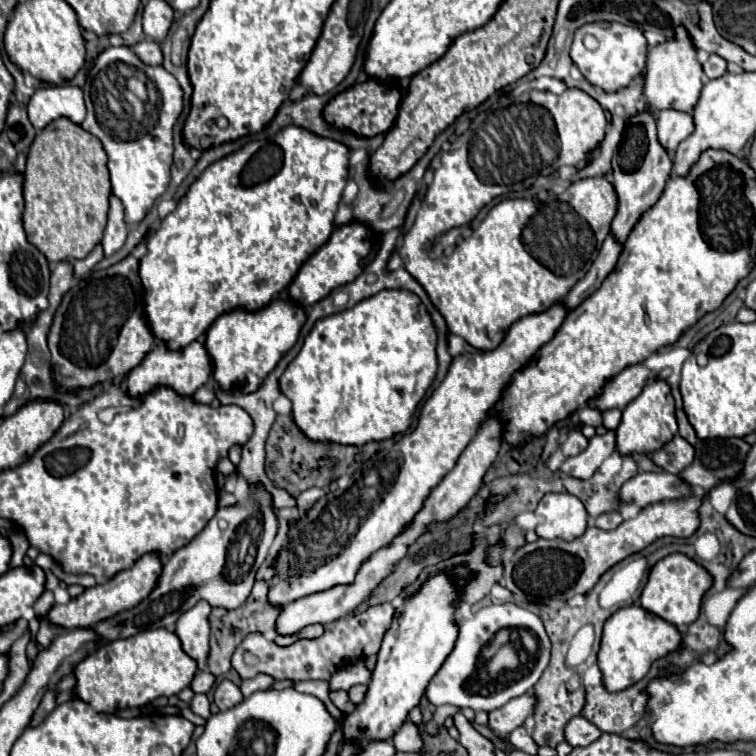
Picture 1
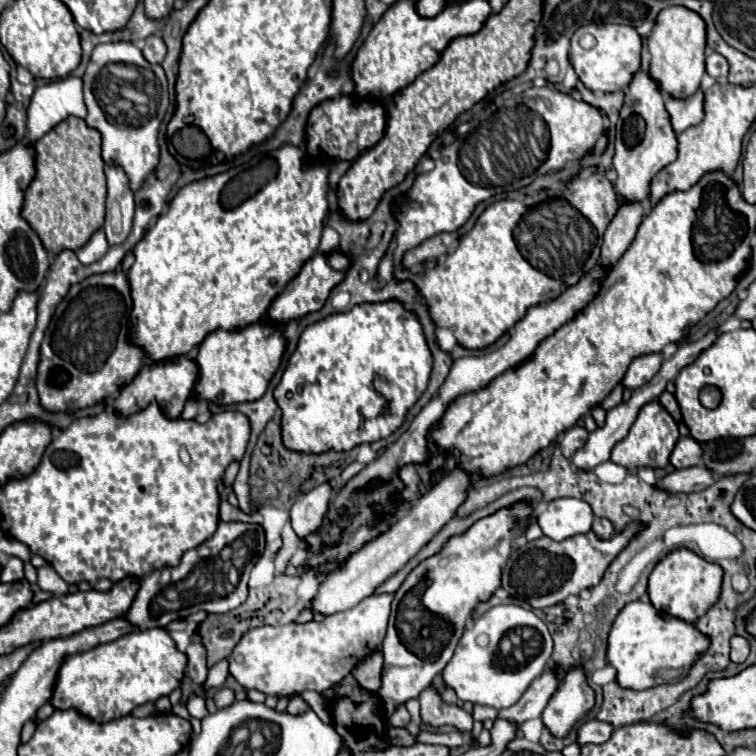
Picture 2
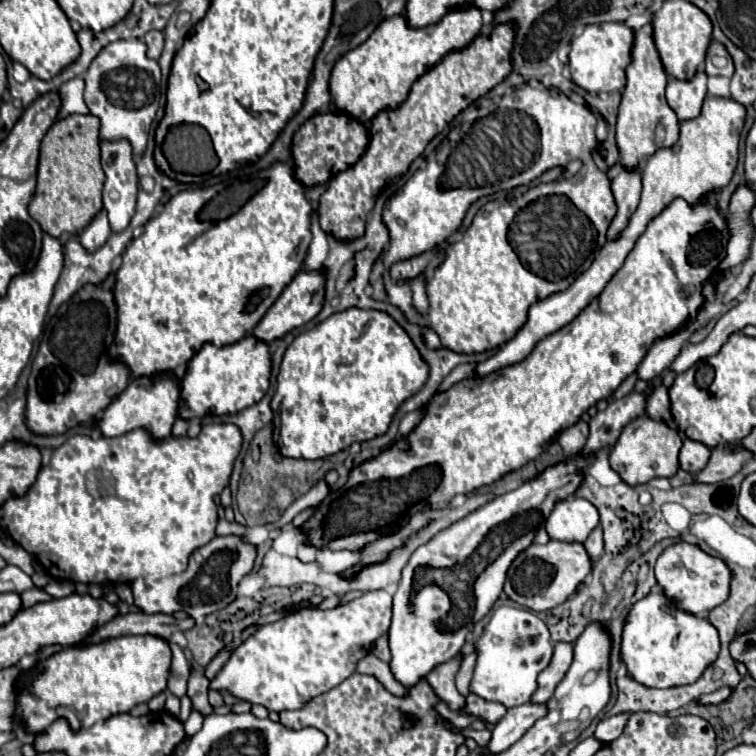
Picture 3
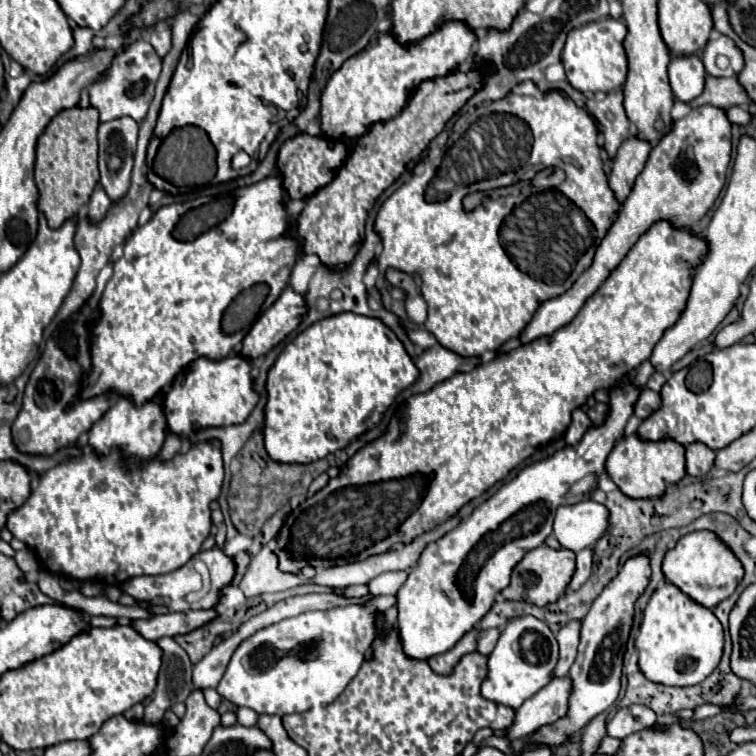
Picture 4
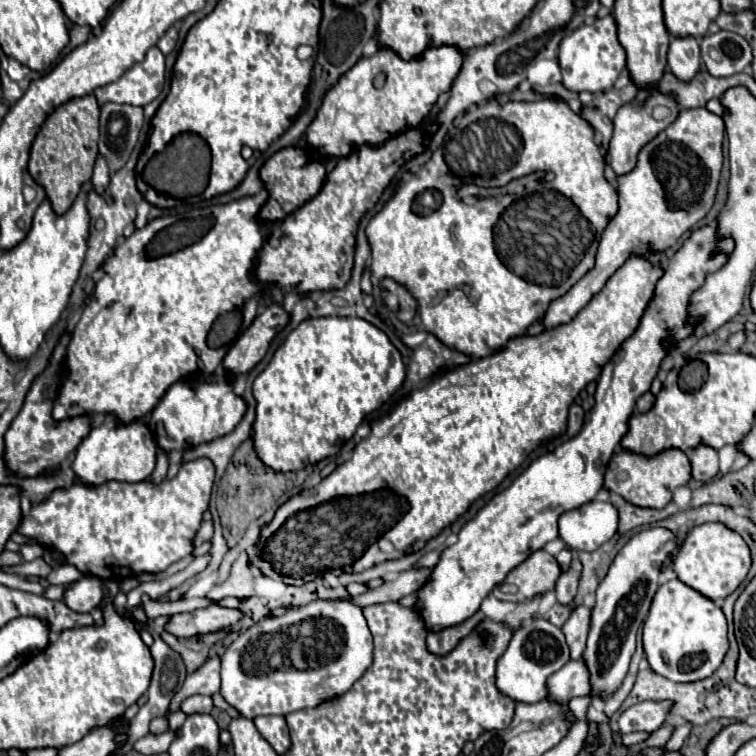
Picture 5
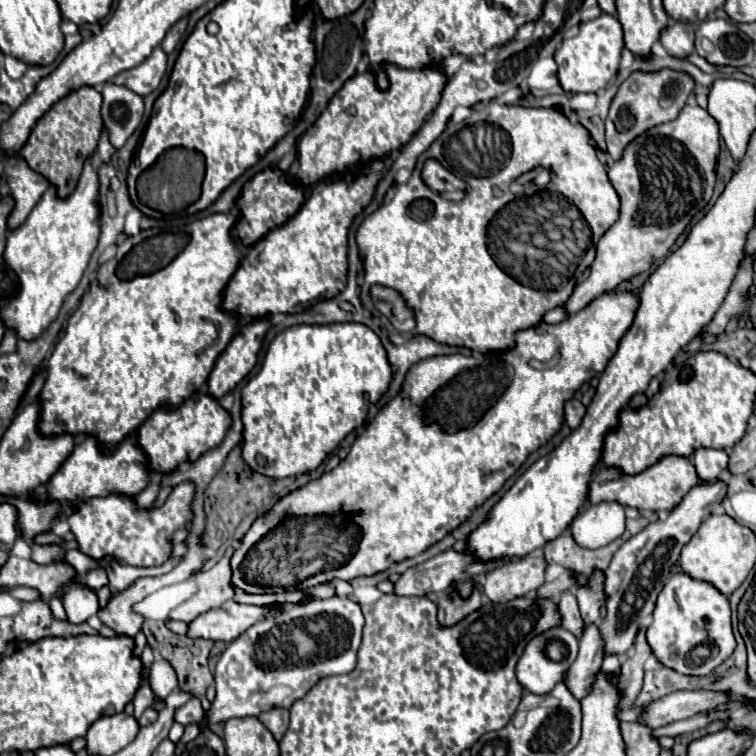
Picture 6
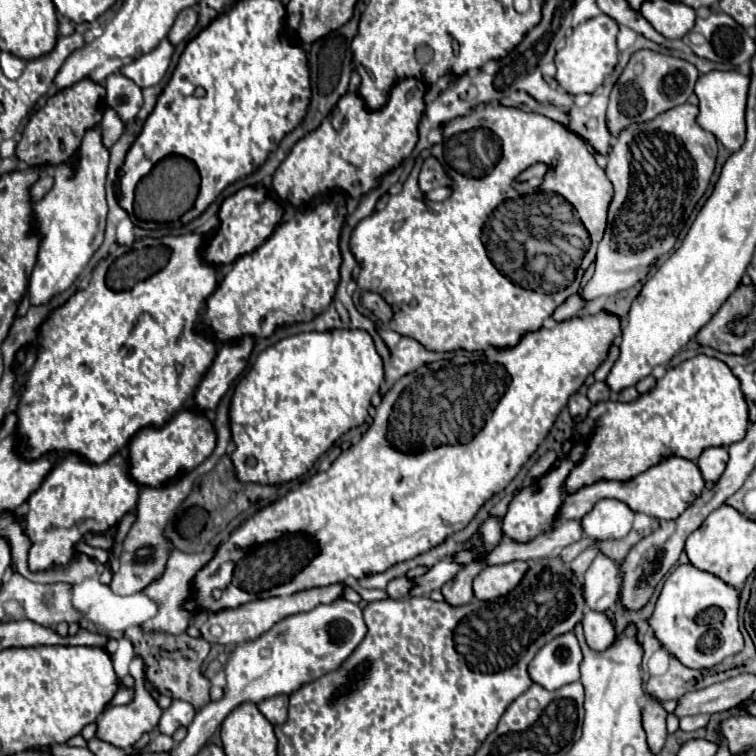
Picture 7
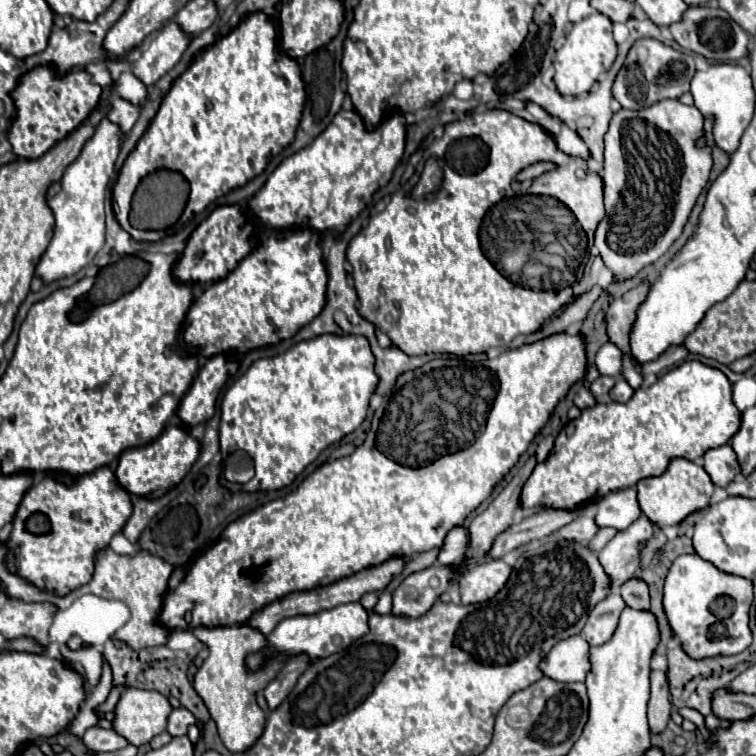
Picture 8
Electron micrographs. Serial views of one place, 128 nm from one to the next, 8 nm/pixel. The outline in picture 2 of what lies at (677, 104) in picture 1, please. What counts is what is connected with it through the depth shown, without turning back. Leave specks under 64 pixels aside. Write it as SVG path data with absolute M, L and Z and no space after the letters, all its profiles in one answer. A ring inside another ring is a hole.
M668 6L658 14L658 20L648 38L652 54L650 76L660 84L662 94L688 98L692 96L704 74L704 50L706 50L706 22L700 14L684 6Z

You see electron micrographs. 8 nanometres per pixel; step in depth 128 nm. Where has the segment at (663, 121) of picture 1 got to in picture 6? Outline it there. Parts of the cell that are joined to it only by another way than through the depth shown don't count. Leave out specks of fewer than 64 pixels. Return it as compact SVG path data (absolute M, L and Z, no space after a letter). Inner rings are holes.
M672 20L672 24L664 28L664 34L660 34L660 42L668 50L668 54L678 56L678 58L686 58L690 52L694 52L694 26L692 26L692 22Z

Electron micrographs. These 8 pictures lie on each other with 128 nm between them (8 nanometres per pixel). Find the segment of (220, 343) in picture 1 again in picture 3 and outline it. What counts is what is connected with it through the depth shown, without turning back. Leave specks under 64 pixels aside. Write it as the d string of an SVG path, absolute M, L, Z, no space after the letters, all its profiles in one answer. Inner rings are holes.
M246 336L240 342L222 348L214 344L204 344L202 350L188 362L188 368L180 378L178 418L192 420L206 414L236 414L260 402L264 392L268 390L268 378L270 354L266 342L260 342L254 336Z

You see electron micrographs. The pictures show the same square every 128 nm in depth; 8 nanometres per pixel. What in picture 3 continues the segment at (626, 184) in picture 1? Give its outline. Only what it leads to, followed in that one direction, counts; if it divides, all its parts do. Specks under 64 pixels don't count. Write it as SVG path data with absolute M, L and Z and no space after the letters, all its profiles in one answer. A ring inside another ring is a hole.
M644 24L634 32L634 44L632 44L632 62L626 68L628 82L622 90L622 102L618 108L618 124L616 124L616 142L622 154L622 162L628 170L638 168L650 154L654 154L660 146L654 144L654 124L658 120L666 126L666 138L662 146L672 146L678 140L678 118L674 110L668 106L664 98L664 88L668 74L664 70L664 64L660 62L660 54L656 50L654 38L652 38L652 24Z

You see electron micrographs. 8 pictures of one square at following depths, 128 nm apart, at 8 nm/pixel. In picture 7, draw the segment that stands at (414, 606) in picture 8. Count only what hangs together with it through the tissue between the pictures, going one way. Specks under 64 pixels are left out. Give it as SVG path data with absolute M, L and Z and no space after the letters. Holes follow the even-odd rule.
M402 576L402 578L394 578L388 586L386 586L386 594L392 600L400 600L404 596L408 596L408 590L412 590L412 578Z

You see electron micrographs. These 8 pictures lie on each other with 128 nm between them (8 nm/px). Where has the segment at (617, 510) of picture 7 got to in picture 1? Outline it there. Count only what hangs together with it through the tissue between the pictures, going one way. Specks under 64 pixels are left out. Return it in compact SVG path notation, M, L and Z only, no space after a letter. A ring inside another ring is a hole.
M546 494L534 510L538 518L536 534L540 538L580 538L586 532L588 512L572 494Z

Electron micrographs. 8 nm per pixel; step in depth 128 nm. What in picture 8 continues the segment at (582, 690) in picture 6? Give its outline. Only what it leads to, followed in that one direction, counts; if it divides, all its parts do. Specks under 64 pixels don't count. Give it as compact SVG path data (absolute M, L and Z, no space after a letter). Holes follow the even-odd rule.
M612 590L608 594L608 598L604 598L588 616L588 622L582 630L584 638L588 640L590 646L600 646L604 644L608 638L612 638L614 630L616 630L616 622L620 612L624 610L624 600L620 596L618 590Z

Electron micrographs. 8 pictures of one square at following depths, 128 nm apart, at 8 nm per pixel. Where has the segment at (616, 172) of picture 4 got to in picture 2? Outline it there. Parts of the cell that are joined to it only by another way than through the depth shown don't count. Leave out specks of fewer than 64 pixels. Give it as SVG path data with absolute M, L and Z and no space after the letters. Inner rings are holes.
M624 202L620 204L616 216L608 224L602 240L602 258L600 262L606 266L616 264L616 260L626 252L632 244L636 230L644 218L644 204L642 202Z

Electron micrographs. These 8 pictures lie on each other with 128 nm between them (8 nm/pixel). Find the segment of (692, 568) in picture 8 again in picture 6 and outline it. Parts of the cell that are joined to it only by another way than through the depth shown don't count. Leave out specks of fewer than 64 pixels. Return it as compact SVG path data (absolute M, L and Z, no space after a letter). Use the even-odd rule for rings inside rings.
M674 574L662 588L652 614L652 624L648 626L646 638L654 656L668 668L690 674L706 676L716 666L720 666L736 648L736 638L732 634L730 622L730 600L720 594L716 586L704 580L696 580L690 574Z

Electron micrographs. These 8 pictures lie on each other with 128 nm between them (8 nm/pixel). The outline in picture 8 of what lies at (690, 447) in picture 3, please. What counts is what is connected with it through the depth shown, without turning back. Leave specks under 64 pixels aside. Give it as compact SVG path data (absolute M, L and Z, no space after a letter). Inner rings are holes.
M730 444L718 446L704 454L704 470L710 474L716 486L726 488L736 476L740 476L740 464L736 462L736 452Z

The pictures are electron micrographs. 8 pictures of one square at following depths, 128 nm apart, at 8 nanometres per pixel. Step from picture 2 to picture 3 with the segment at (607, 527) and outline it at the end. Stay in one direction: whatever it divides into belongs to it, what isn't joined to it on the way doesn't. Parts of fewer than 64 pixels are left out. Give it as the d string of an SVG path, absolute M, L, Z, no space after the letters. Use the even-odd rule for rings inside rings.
M600 526L592 530L592 534L588 536L588 540L584 542L584 548L586 548L586 552L588 552L588 558L592 558L592 562L596 562L596 560L598 560L598 556L602 554L602 550L604 550L604 542L602 542L602 528L600 528Z

